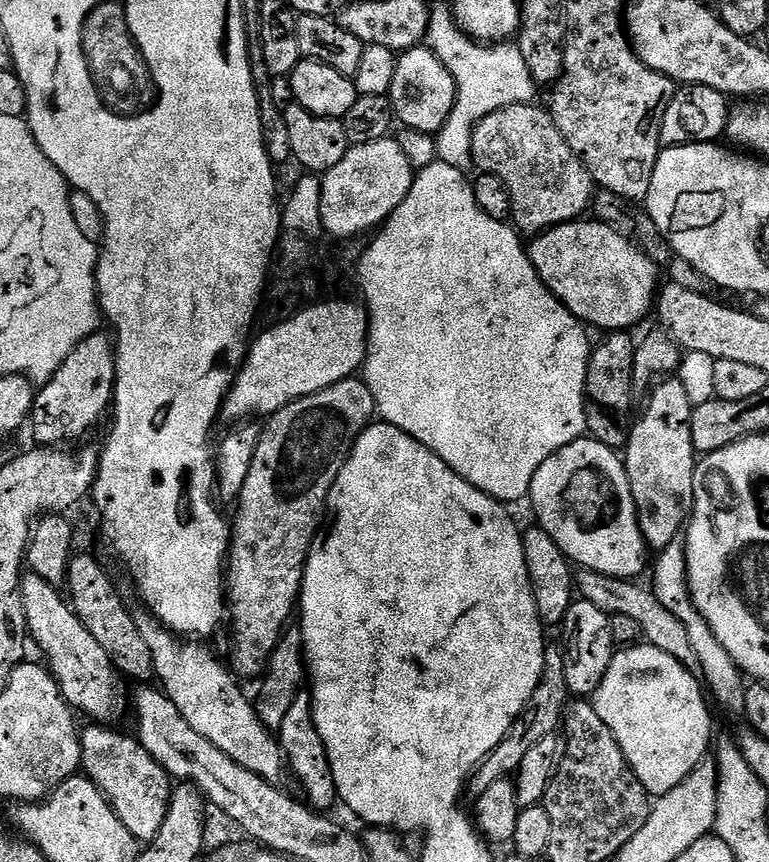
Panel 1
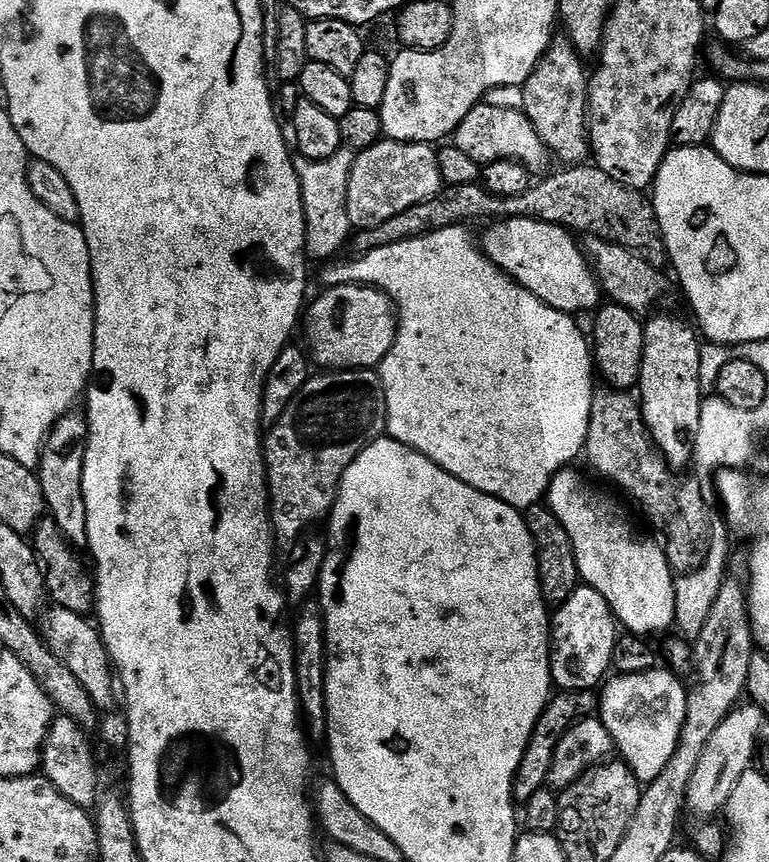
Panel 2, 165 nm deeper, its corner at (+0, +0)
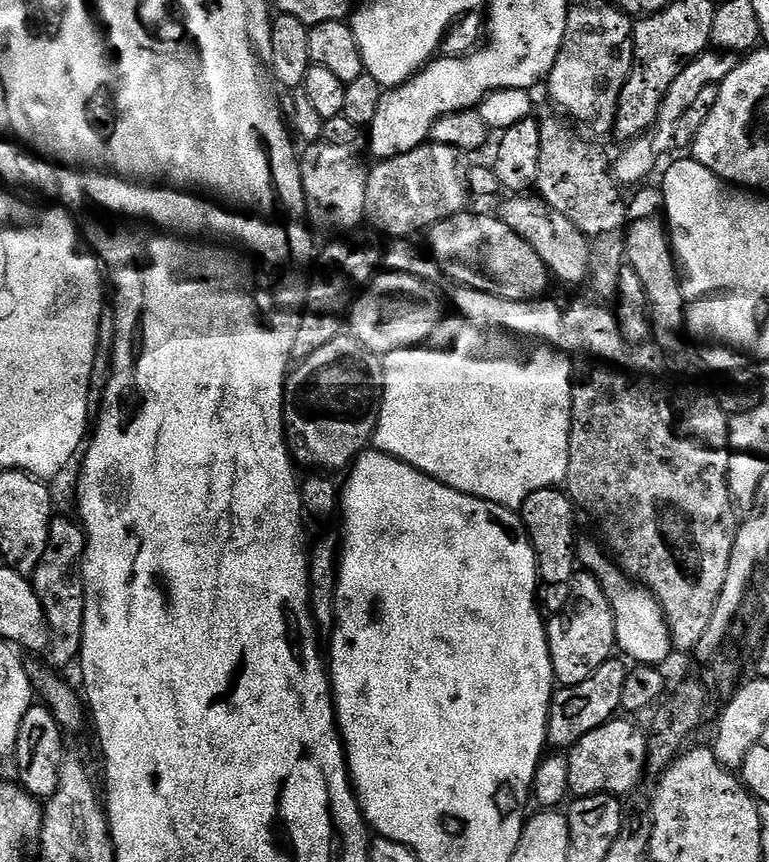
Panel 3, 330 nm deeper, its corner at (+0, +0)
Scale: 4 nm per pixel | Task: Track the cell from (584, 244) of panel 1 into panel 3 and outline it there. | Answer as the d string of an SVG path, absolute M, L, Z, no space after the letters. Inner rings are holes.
M463 210L455 216L438 221L427 229L431 259L464 288L488 292L507 300L534 300L545 295L550 281L548 267L538 258L534 246L520 238L500 220L499 215L483 216L480 212Z

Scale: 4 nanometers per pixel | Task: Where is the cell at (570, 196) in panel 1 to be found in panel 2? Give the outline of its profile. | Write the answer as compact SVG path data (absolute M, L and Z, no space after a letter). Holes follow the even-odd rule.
M481 102L462 118L462 122L454 133L454 146L460 150L466 150L474 162L482 166L494 163L495 160L519 160L525 168L537 170L550 160L544 143L529 122L528 115L518 108L503 108L502 106L490 106L487 102Z

